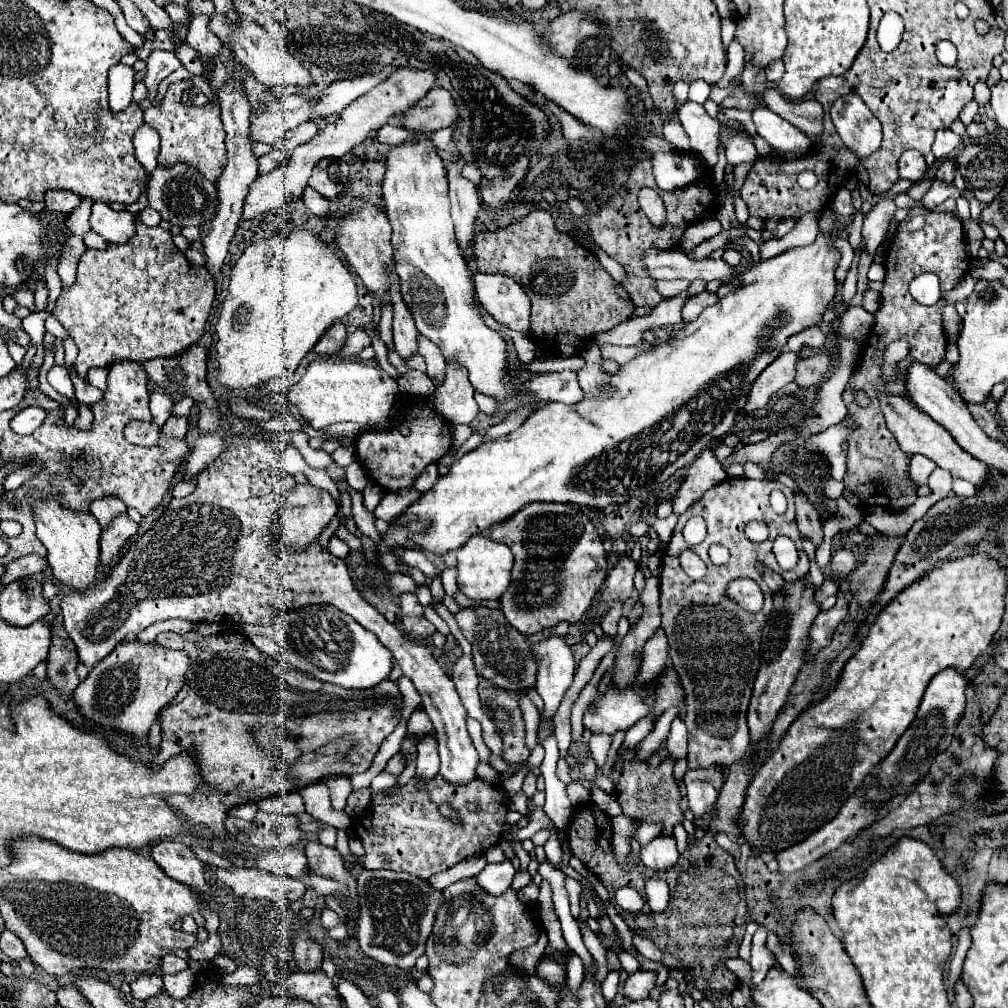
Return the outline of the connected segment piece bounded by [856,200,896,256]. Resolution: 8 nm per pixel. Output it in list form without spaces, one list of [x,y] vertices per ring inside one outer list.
[[[882,200],[866,214],[864,224],[862,224],[862,244],[856,250],[858,254],[862,254],[862,252],[868,252],[870,256],[876,254],[876,248],[880,246],[886,226],[888,226],[890,218],[894,216],[894,212],[896,212],[894,200]]]

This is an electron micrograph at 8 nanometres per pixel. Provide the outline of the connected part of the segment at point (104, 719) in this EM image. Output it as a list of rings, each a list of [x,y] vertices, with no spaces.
[[[122,640],[104,660],[100,660],[74,690],[80,712],[108,728],[118,728],[138,738],[146,736],[158,712],[184,686],[184,674],[190,666],[186,652],[162,648],[160,644],[142,644],[138,640]]]

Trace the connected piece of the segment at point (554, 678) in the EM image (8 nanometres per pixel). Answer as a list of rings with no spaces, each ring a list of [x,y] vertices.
[[[548,634],[538,642],[530,644],[530,654],[538,666],[536,690],[544,700],[544,716],[554,716],[564,692],[574,678],[574,656],[564,636]]]

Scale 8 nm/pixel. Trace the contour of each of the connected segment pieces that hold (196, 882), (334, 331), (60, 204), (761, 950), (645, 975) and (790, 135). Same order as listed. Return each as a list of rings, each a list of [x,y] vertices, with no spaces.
[[[162,840],[152,846],[152,858],[170,878],[184,882],[202,894],[208,892],[204,880],[206,864],[190,850],[190,846],[176,840]]]
[[[338,322],[330,326],[326,334],[322,334],[322,338],[318,340],[318,346],[314,346],[314,352],[316,354],[338,354],[346,344],[346,336],[348,336],[346,326]]]
[[[48,190],[44,202],[46,202],[46,210],[54,214],[70,214],[80,206],[80,198],[68,190]]]
[[[758,928],[754,938],[752,938],[752,958],[750,958],[752,982],[754,984],[760,984],[774,964],[774,956],[772,956],[772,952],[766,950],[764,944],[766,944],[766,930]]]
[[[636,972],[636,974],[628,976],[628,980],[624,984],[624,996],[630,1000],[644,1000],[644,998],[648,998],[650,990],[654,988],[654,982],[656,982],[654,972]]]
[[[768,108],[754,110],[754,124],[760,136],[776,150],[776,152],[794,152],[802,154],[810,148],[810,138],[800,132],[796,126],[780,118]]]

